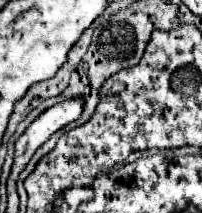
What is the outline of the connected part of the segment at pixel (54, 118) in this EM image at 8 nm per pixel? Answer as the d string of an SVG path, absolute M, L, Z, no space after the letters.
M64 100L60 104L54 104L46 112L42 112L28 128L30 132L30 156L60 128L68 126L70 122L78 120L82 114L82 100Z

